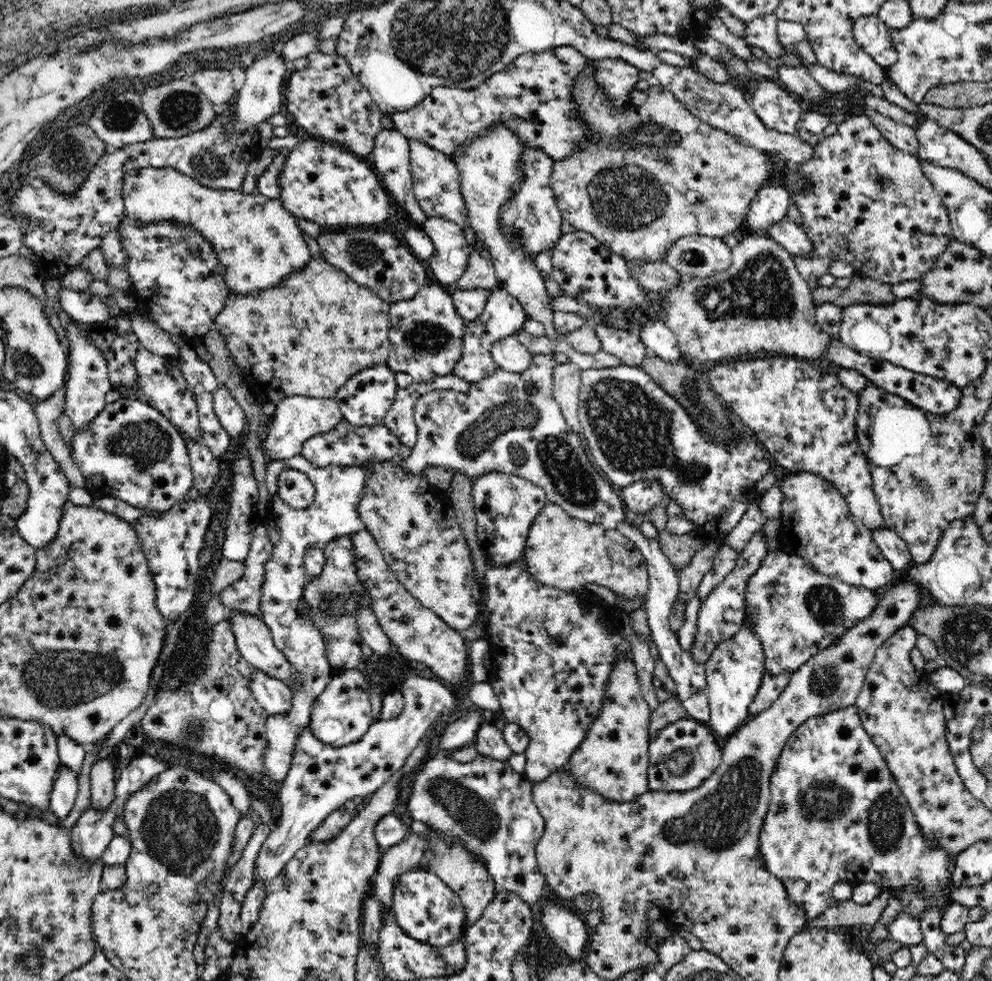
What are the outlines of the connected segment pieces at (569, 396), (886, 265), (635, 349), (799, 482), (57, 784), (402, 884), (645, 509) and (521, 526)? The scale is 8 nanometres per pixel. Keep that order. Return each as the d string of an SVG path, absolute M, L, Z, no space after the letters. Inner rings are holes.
M572 362L556 364L556 368L554 368L554 396L562 408L562 414L568 422L572 434L576 434L576 436L584 434L580 416L578 416L580 386L582 386L582 370L576 364L572 364Z
M852 116L840 124L838 132L832 136L822 136L820 144L812 148L812 158L796 166L796 170L808 180L804 194L794 194L792 202L800 212L800 228L812 242L812 254L792 256L798 274L810 288L818 288L822 278L830 274L832 260L842 260L854 266L860 276L868 276L882 284L902 284L916 280L920 282L952 240L956 240L948 210L942 198L934 190L932 182L922 172L922 162L910 154L890 146L890 142L880 134L878 126L868 116ZM912 238L918 238L920 248L912 246Z
M594 326L594 330L598 332L602 350L616 356L622 366L642 368L642 362L650 356L640 334L632 334L628 330L614 330L610 326Z
M802 470L782 482L782 516L776 546L792 556L808 560L814 570L832 580L842 580L844 584L870 592L884 592L890 588L892 562L884 556L862 520L850 512L842 492L818 474Z
M62 766L58 770L58 776L54 780L54 790L50 796L50 810L54 810L54 814L60 818L66 818L74 808L74 800L78 792L76 780L78 776L68 766Z
M416 868L396 882L394 894L394 916L400 928L414 940L428 946L442 948L450 946L454 940L464 940L466 928L472 924L462 908L460 898L442 878L438 878L430 868Z
M636 480L628 488L624 488L622 500L628 512L638 516L648 516L650 510L666 498L662 486L656 480Z
M490 472L478 476L472 482L472 498L478 526L476 536L478 544L486 552L486 560L494 562L494 566L508 566L512 562L520 562L524 558L530 528L536 522L536 516L540 516L540 510L548 504L544 488L520 476Z

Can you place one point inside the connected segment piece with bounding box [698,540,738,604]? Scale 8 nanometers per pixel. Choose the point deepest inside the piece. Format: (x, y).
(725, 561)

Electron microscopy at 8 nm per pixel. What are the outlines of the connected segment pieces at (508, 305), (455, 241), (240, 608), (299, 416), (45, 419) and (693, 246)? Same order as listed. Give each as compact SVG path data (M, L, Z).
M498 288L498 290L492 290L490 296L488 296L488 304L484 306L484 312L472 320L472 322L466 322L464 324L464 346L462 346L462 358L456 362L454 366L454 376L474 384L478 380L484 380L488 376L494 374L494 370L498 368L492 360L492 344L502 340L502 338L508 338L514 330L522 328L522 324L528 320L528 314L524 310L524 306L514 298L510 296L504 288Z
M428 218L424 222L424 232L434 242L434 256L428 258L430 276L444 286L458 286L462 274L468 268L472 246L468 244L464 232L446 218Z
M258 518L258 526L254 530L246 558L246 574L222 592L222 604L230 614L248 614L252 618L264 620L260 612L260 592L264 586L264 564L270 562L274 554L274 540L270 538L270 530L270 520Z
M288 396L282 398L276 404L276 414L270 418L270 422L264 426L268 432L268 438L264 440L264 454L268 460L290 460L294 456L300 456L304 450L304 444L314 438L316 434L324 434L334 430L336 424L344 420L342 410L334 400L330 398L308 398L308 396Z
M66 386L62 390L56 390L50 398L34 402L34 414L40 422L44 446L54 456L54 460L60 464L62 472L68 476L70 488L76 488L76 486L86 488L86 480L82 472L78 470L78 466L74 464L70 448L66 446L64 434L60 432L60 426L58 426L58 420L64 412L66 412Z
M684 236L666 252L666 264L686 278L712 278L728 270L732 248L714 236Z

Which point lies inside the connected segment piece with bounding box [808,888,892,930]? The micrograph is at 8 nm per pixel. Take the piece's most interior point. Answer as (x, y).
(842, 912)

